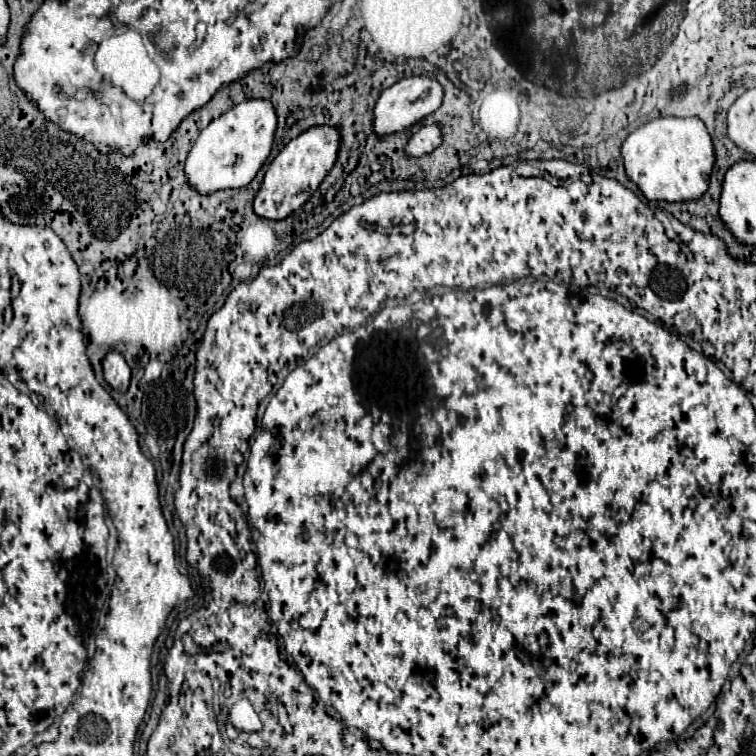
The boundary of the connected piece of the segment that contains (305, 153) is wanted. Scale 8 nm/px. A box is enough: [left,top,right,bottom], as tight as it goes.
[255,124,341,220]

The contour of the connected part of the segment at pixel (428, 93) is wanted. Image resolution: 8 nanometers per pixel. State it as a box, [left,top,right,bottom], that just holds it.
[373,76,443,134]

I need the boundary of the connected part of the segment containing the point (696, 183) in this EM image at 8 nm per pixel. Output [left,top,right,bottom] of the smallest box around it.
[623,118,715,202]

